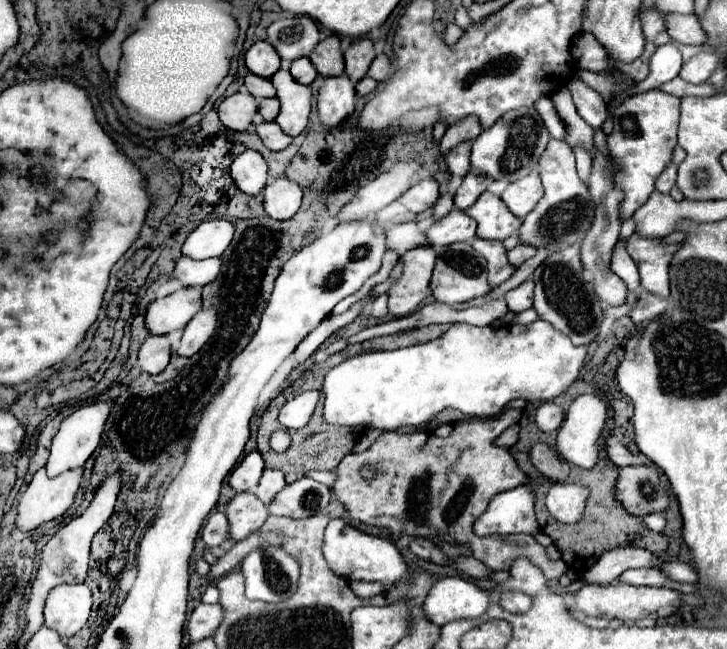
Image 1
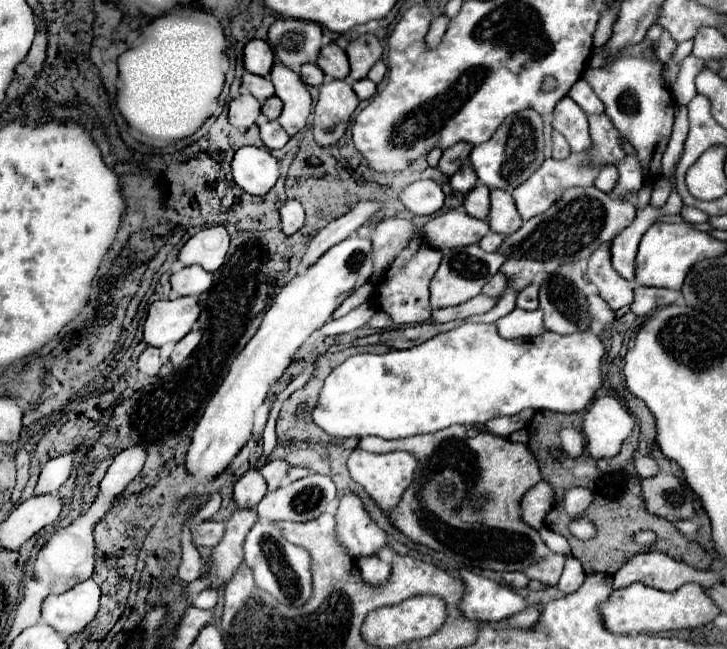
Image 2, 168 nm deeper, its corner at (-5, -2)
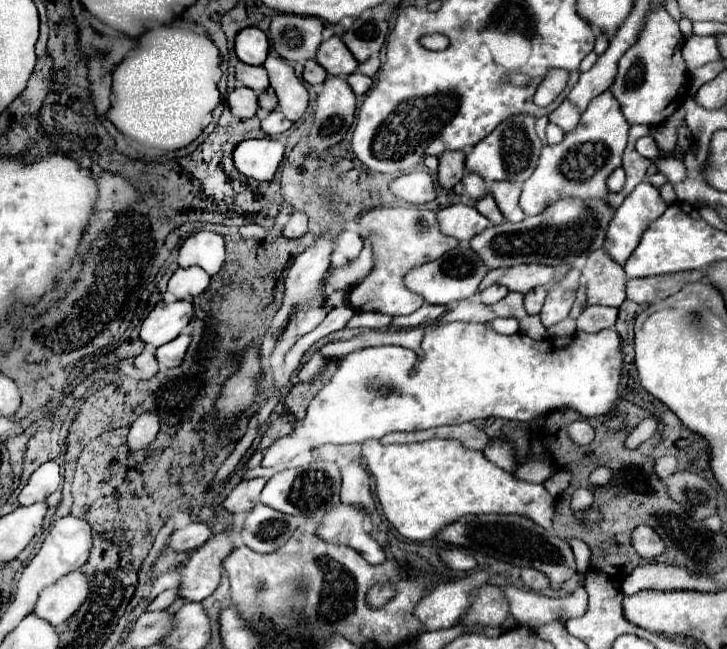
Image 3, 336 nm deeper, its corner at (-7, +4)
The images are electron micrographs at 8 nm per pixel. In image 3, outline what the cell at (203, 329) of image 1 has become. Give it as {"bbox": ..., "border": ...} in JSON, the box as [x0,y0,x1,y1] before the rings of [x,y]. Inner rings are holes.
{"bbox":[155,330,191,368],"border":[[[187,330],[181,332],[175,340],[171,340],[171,342],[157,348],[157,352],[155,352],[157,362],[167,366],[167,368],[179,366],[183,362],[183,356],[185,356],[187,348],[189,348],[189,342],[191,342],[191,334]]]}

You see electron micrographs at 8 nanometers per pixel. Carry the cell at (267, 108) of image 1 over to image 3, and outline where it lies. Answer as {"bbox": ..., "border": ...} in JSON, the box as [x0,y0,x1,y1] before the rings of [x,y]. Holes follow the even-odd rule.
{"bbox":[259,88,277,112],"border":[[[267,88],[259,94],[259,106],[265,110],[265,112],[271,112],[277,108],[277,96],[273,94],[273,88]]]}

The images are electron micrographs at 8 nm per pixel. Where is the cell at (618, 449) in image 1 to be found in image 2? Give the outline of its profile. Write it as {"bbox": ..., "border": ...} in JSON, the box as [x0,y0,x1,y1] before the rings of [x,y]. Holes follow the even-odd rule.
{"bbox":[635,452,659,478],"border":[[[635,452],[635,470],[641,478],[649,478],[649,476],[655,476],[659,472],[659,466],[653,458],[641,456],[639,452]]]}

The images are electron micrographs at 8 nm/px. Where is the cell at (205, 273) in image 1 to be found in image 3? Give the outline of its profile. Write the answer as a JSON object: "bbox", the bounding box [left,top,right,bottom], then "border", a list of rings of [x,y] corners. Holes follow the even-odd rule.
{"bbox":[167,268,209,300],"border":[[[179,268],[171,278],[169,278],[169,288],[167,292],[173,294],[177,300],[193,300],[195,296],[201,296],[209,286],[209,276],[197,268]]]}

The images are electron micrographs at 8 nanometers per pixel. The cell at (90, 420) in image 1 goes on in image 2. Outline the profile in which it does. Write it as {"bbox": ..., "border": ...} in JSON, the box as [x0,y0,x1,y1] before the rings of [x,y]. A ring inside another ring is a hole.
{"bbox":[35,450,75,494],"border":[[[75,450],[65,452],[59,458],[49,460],[41,470],[35,494],[39,494],[39,492],[57,492],[59,486],[63,486],[63,482],[69,478],[71,468],[73,468],[73,460],[75,460]]]}

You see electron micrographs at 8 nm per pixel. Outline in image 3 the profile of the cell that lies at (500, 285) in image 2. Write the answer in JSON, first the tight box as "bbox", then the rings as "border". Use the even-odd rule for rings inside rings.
{"bbox":[481,284,509,304],"border":[[[493,284],[493,286],[489,286],[487,290],[481,292],[481,302],[485,302],[485,304],[495,304],[495,302],[499,302],[501,298],[505,298],[507,294],[509,294],[509,290],[507,290],[505,286]]]}

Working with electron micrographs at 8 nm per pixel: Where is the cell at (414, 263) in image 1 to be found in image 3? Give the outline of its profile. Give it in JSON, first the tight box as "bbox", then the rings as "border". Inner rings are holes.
{"bbox":[349,206,459,316],"border":[[[419,206],[409,208],[371,208],[359,218],[359,226],[363,230],[361,238],[369,240],[373,248],[373,268],[371,272],[351,286],[349,290],[349,306],[353,310],[371,310],[389,316],[407,316],[423,306],[423,298],[405,290],[403,276],[419,264],[441,258],[445,252],[453,250],[459,242],[451,236],[441,234],[435,212]]]}

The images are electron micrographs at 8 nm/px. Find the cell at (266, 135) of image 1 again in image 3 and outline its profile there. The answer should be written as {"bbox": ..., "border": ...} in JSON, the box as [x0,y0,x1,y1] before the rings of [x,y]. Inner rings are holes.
{"bbox":[261,110,293,136],"border":[[[273,110],[273,112],[269,112],[269,114],[261,120],[261,128],[263,128],[263,132],[269,134],[269,136],[279,136],[279,134],[283,134],[285,130],[289,130],[291,126],[293,126],[293,122],[289,122],[289,120],[281,114],[281,110]]]}

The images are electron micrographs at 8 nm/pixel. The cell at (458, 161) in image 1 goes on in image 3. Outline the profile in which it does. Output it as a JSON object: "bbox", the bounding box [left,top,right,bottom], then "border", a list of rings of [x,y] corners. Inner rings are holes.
{"bbox":[453,174,489,204],"border":[[[465,174],[463,182],[459,182],[453,190],[459,196],[467,196],[471,204],[475,204],[477,200],[481,200],[483,196],[489,194],[489,190],[485,186],[485,180],[483,178],[477,178],[477,174]]]}

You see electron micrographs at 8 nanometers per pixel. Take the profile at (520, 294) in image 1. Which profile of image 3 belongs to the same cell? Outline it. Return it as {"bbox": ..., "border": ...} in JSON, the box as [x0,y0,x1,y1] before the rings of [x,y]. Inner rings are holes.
{"bbox":[525,288,547,314],"border":[[[537,288],[537,290],[531,290],[525,294],[525,308],[529,314],[539,314],[541,308],[543,308],[543,302],[545,302],[545,296],[547,296],[547,290],[545,288]]]}

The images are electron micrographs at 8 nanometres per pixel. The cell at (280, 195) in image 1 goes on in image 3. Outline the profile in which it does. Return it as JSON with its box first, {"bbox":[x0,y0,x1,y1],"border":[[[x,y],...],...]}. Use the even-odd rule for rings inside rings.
{"bbox":[283,212,307,238],"border":[[[295,212],[283,230],[285,238],[301,238],[307,232],[307,216],[303,212]]]}

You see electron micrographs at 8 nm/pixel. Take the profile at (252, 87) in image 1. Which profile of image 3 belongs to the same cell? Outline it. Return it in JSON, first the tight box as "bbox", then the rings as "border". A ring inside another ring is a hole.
{"bbox":[237,62,269,94],"border":[[[237,62],[237,82],[255,90],[257,94],[261,90],[267,90],[269,88],[269,78],[265,74],[265,68],[263,66],[249,66],[249,64],[243,64],[243,62]]]}

